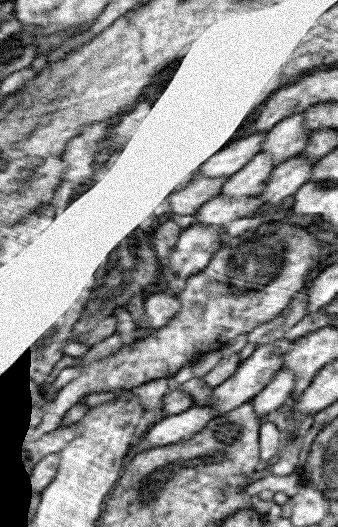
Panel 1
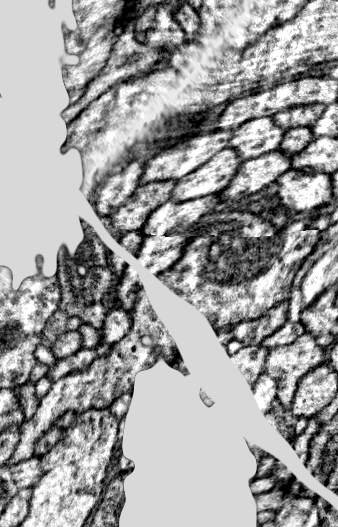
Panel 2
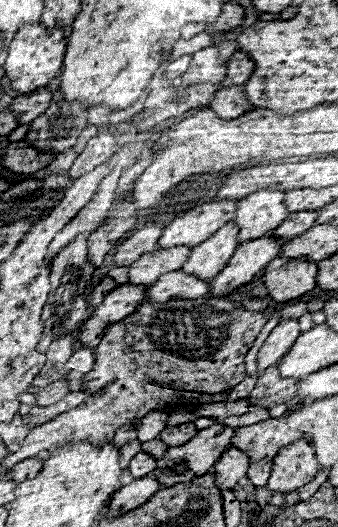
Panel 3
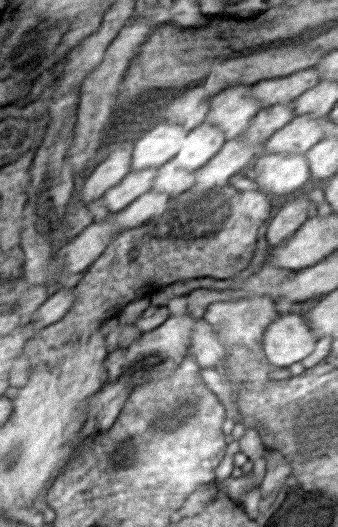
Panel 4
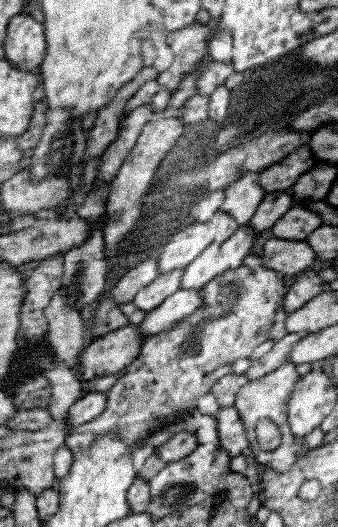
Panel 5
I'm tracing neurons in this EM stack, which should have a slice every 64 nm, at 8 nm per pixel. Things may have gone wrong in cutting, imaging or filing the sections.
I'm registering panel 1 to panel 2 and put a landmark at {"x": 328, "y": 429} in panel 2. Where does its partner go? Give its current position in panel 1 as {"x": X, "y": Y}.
{"x": 335, "y": 425}

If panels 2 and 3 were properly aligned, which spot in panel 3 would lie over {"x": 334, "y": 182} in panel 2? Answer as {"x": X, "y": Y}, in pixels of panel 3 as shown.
{"x": 323, "y": 269}

